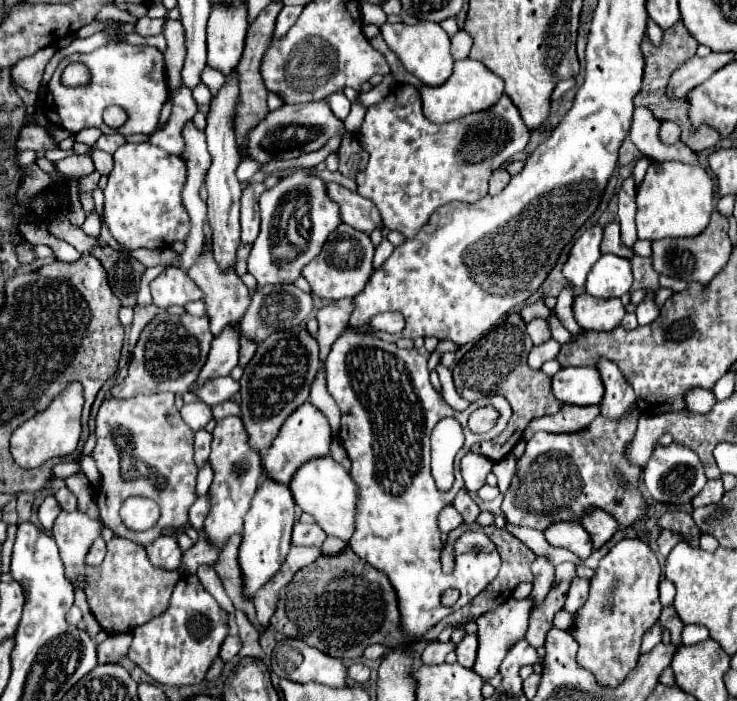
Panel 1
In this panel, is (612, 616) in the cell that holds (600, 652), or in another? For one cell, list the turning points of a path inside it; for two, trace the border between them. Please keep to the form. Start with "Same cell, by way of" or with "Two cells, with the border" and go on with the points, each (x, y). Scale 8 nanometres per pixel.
Same cell, by way of (598, 632)

